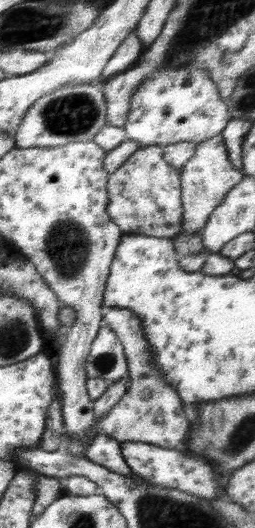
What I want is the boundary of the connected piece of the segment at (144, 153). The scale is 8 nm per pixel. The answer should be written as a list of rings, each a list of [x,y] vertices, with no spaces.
[[[141,146],[111,178],[111,219],[123,227],[123,234],[143,234],[174,237],[181,229],[183,207],[181,202],[180,170],[163,159],[164,146]]]

